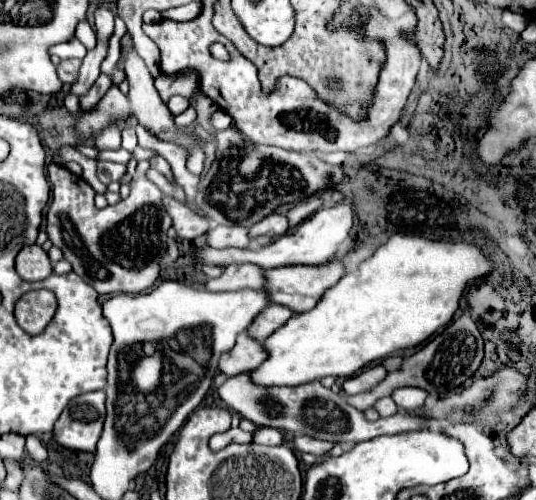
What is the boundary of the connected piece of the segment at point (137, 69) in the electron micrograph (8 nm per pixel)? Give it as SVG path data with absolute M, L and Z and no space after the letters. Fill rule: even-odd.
M126 33L126 35L120 39L120 49L122 49L122 53L126 53L124 72L126 73L126 78L129 83L128 95L122 95L118 87L110 87L108 93L102 97L102 101L100 101L90 113L82 113L82 111L80 111L78 97L71 92L68 93L63 100L63 104L71 113L78 115L76 129L80 131L80 135L82 135L84 139L90 139L90 137L94 137L100 129L108 127L110 123L114 123L114 121L118 121L118 119L128 119L128 115L134 115L140 125L144 125L148 131L156 133L160 139L172 141L172 143L182 145L182 147L188 147L188 149L190 149L188 169L190 169L190 173L200 175L202 169L204 169L204 149L202 149L192 137L188 137L184 131L180 131L180 129L174 125L174 117L172 117L170 109L162 103L162 99L158 97L158 93L156 93L156 89L154 89L154 79L150 77L150 73L148 73L144 61L142 61L142 59L138 57L138 53L134 51L130 33Z

